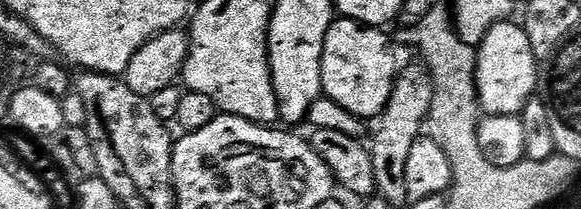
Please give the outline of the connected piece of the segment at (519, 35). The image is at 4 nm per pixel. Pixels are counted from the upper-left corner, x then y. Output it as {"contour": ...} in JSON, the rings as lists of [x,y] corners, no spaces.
{"contour":[[[503,20],[493,26],[477,49],[475,85],[480,109],[488,116],[518,116],[536,95],[540,84],[541,64],[533,54],[533,46],[529,46],[522,23]]]}

